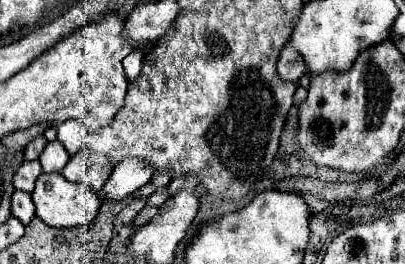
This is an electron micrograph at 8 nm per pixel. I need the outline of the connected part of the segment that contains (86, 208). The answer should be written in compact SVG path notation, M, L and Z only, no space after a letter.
M51 172L51 174L41 174L37 180L37 186L31 194L35 208L37 208L37 216L47 222L49 226L57 226L57 228L75 228L75 226L87 226L95 220L99 208L101 208L101 198L87 190L83 184L79 182L69 182L61 172Z

